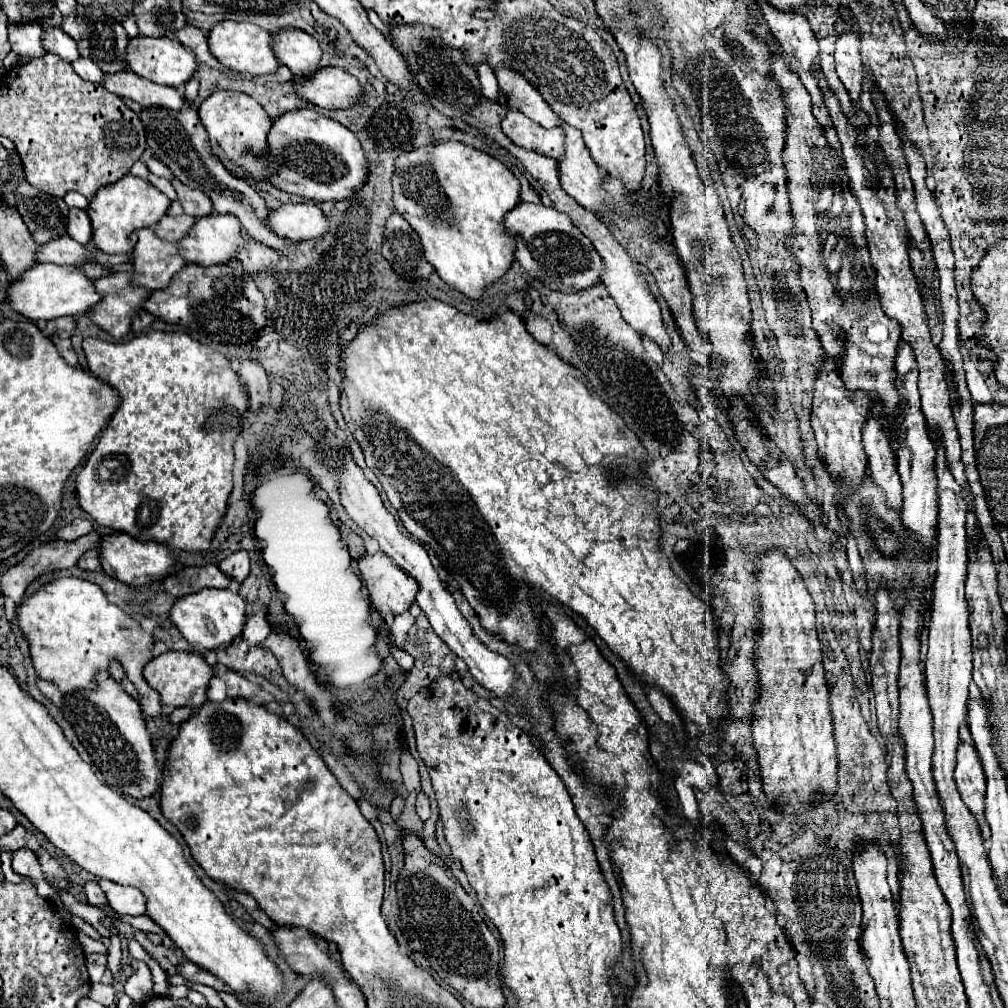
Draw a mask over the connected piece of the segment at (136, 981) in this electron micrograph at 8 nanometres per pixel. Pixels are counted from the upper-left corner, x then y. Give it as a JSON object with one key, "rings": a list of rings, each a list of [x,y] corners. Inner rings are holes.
{"rings":[[[134,959],[131,963],[134,973],[125,983],[125,993],[137,1003],[143,1005],[147,999],[151,999],[153,993],[153,981],[151,981],[151,971],[143,961]]]}

